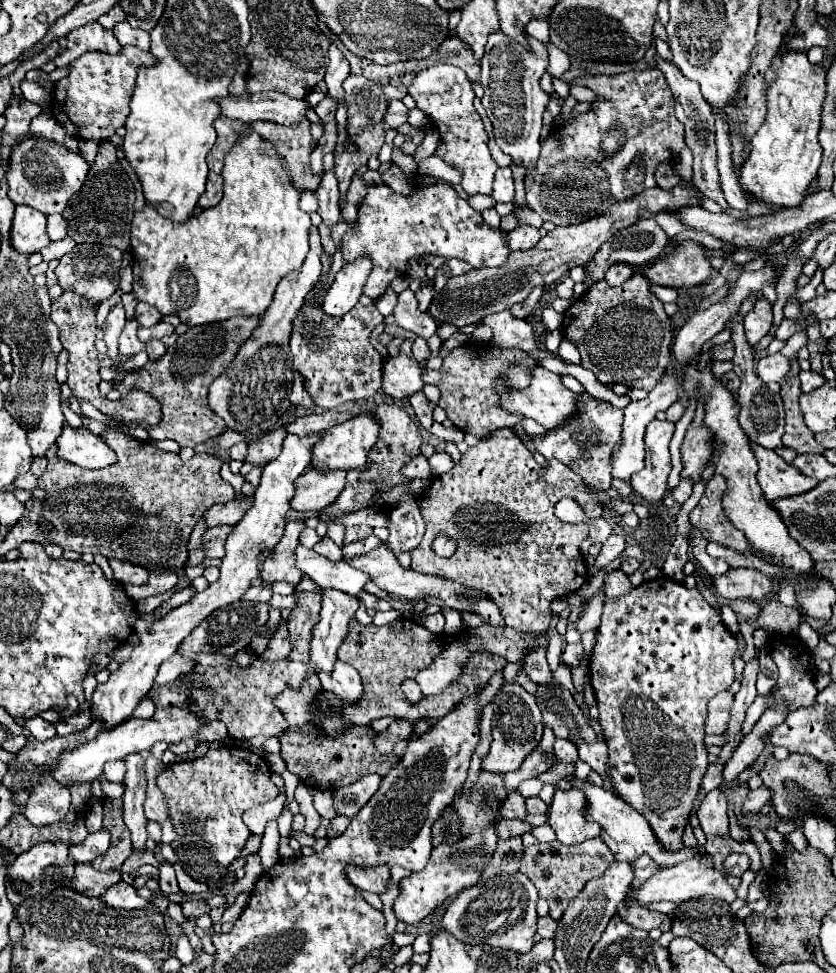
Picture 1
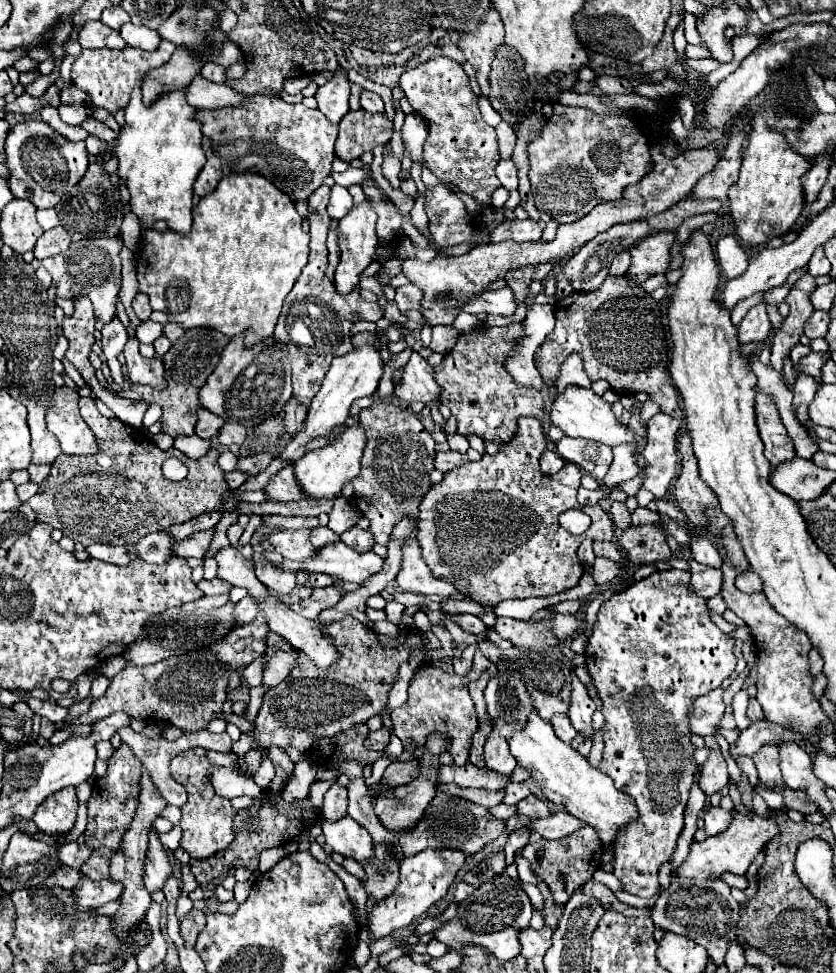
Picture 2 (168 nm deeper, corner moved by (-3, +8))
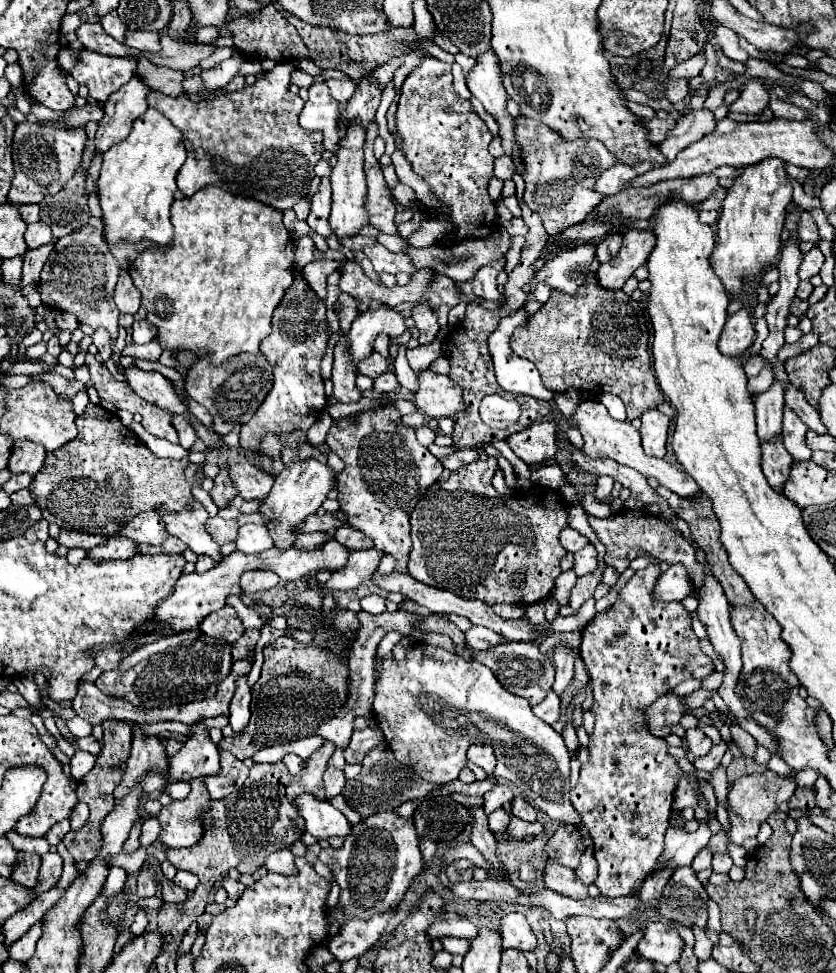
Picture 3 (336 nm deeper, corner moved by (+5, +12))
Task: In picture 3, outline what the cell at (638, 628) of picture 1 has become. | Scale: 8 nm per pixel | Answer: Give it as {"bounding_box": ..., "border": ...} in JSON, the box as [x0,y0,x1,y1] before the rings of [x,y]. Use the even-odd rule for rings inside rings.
{"bounding_box":[570,564,714,898],"border":[[[658,564],[638,570],[620,590],[616,604],[608,612],[596,614],[594,620],[588,622],[580,644],[580,656],[590,672],[594,690],[592,712],[596,726],[588,746],[590,758],[580,766],[580,780],[570,792],[570,802],[580,814],[594,842],[594,858],[598,862],[598,878],[594,884],[602,896],[610,898],[628,896],[632,888],[638,890],[638,886],[642,886],[644,872],[656,866],[656,860],[664,850],[664,832],[670,824],[672,792],[676,790],[678,776],[682,774],[676,760],[668,754],[666,740],[656,740],[656,736],[648,736],[648,732],[644,732],[642,708],[688,678],[702,680],[714,672],[712,660],[702,654],[698,638],[692,632],[690,612],[686,612],[680,602],[664,604],[652,600],[652,584],[656,584],[656,576],[660,576]]]}

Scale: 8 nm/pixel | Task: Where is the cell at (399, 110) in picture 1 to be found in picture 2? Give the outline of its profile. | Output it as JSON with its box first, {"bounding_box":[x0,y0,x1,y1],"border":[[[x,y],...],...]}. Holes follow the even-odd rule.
{"bounding_box":[360,90,384,112],"border":[[[364,90],[362,92],[362,98],[360,98],[360,104],[364,110],[368,112],[384,112],[384,102],[382,98],[376,94],[376,92],[370,92],[370,90]]]}

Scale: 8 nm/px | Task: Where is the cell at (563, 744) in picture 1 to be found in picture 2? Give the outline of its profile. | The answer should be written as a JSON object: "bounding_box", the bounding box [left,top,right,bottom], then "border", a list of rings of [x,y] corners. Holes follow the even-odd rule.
{"bounding_box":[552,716,576,744],"border":[[[554,716],[554,718],[552,718],[552,726],[554,726],[556,736],[558,736],[564,744],[570,744],[570,742],[574,740],[576,730],[572,728],[572,724],[570,724],[568,716]]]}

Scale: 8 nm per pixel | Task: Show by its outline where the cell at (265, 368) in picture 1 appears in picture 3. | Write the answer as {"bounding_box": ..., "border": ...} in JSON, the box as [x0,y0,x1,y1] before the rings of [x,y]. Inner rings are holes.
{"bounding_box":[186,354,272,434],"border":[[[244,354],[226,360],[224,364],[212,368],[208,360],[198,360],[186,376],[186,392],[202,404],[212,420],[218,434],[228,434],[234,426],[242,426],[252,418],[256,408],[264,402],[268,388],[272,386],[272,366],[260,354]]]}

